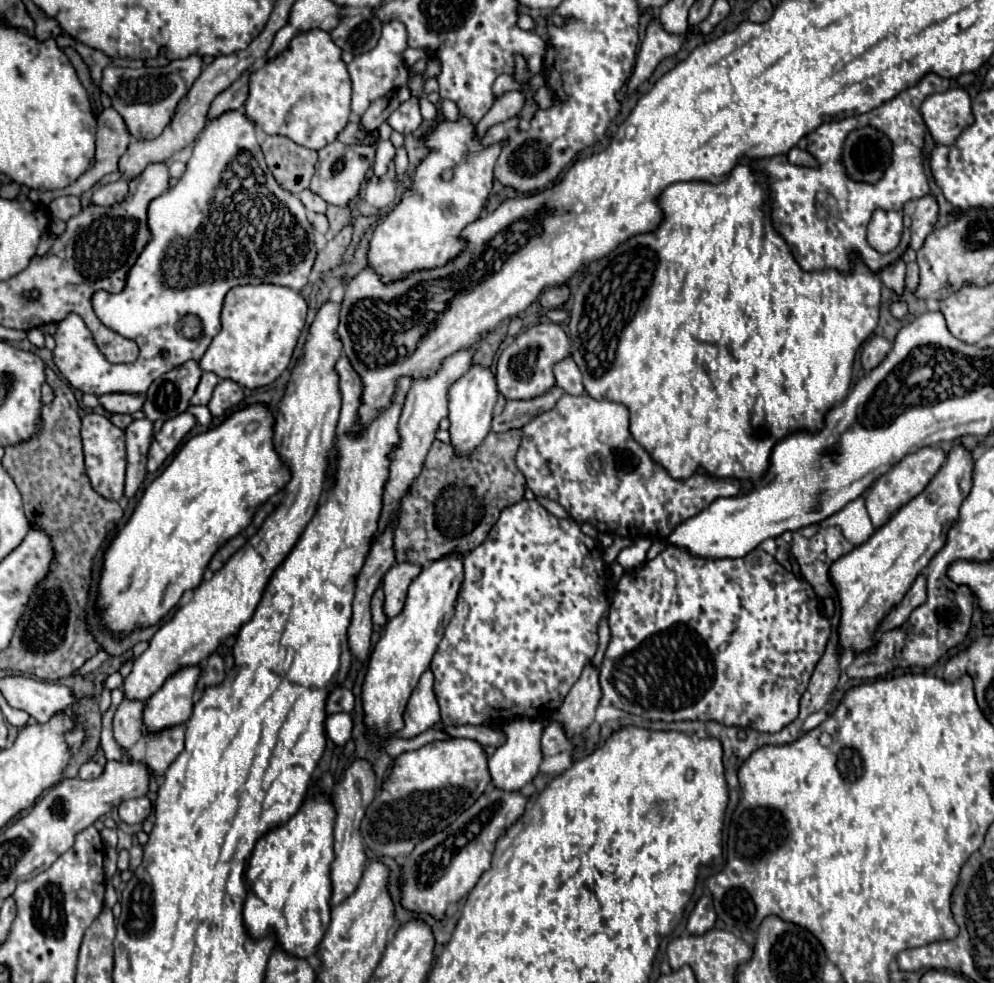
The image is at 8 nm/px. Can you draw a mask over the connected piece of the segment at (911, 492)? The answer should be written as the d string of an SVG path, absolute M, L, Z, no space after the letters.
M922 447L916 453L904 457L898 465L894 465L888 473L884 473L872 487L870 495L866 497L866 509L868 515L872 519L872 525L878 529L880 525L884 525L902 505L906 505L912 497L916 497L926 485L928 481L936 475L936 471L942 467L942 463L946 461L946 453L942 451L942 447Z

